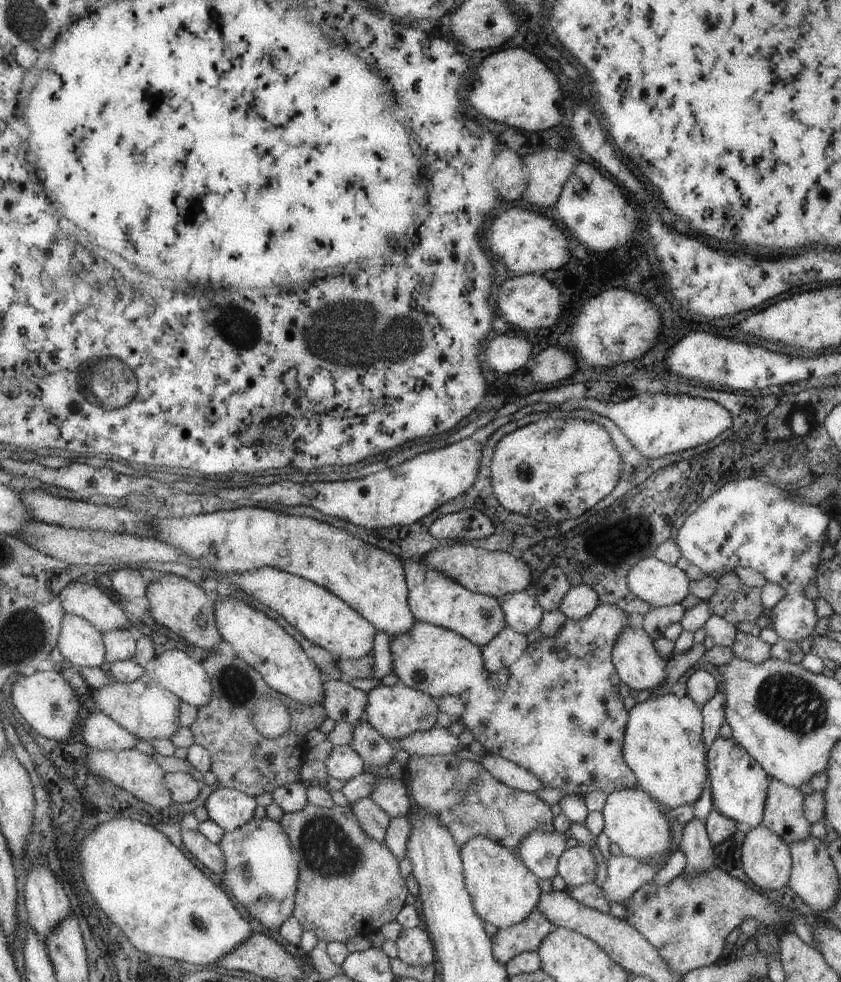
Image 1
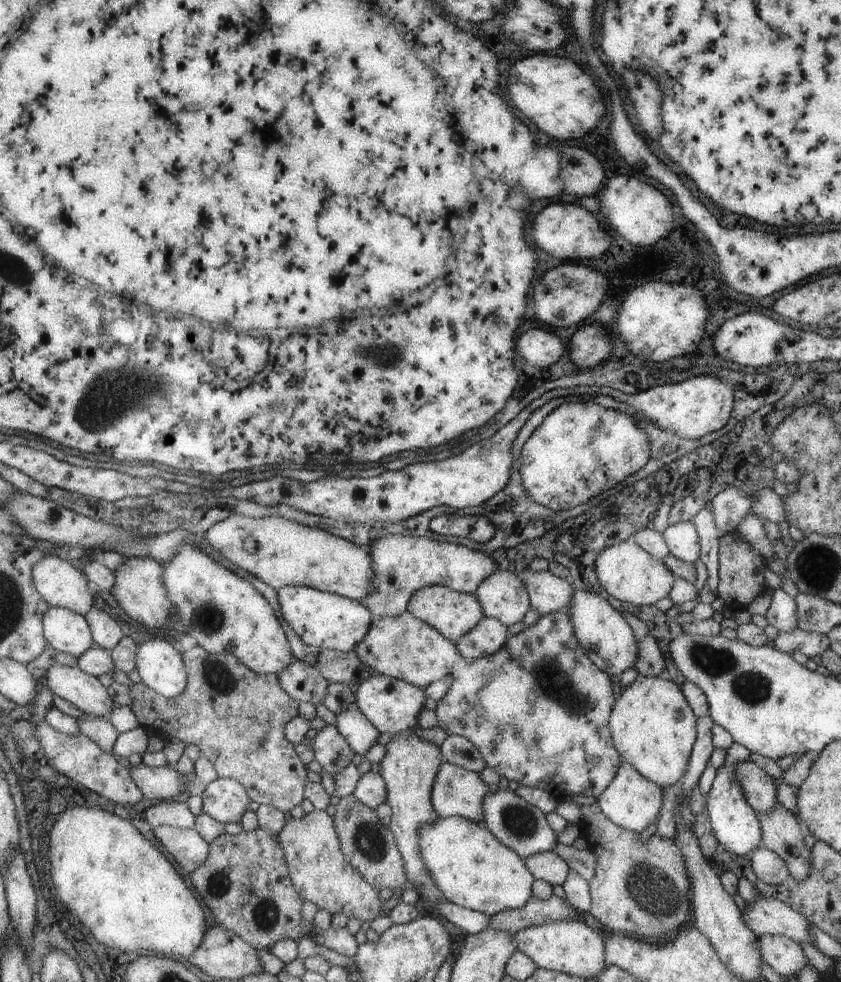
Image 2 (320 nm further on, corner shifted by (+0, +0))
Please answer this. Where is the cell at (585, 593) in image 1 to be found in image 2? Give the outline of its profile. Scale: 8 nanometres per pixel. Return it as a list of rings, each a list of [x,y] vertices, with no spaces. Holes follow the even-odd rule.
[[[525,567],[519,574],[523,588],[528,594],[530,608],[540,615],[568,608],[574,590],[571,586],[548,570],[532,571]]]

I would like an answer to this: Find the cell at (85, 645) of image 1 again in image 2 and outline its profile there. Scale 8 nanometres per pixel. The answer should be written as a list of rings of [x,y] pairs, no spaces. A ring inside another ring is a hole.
[[[51,607],[43,615],[43,628],[46,639],[57,653],[66,652],[77,658],[93,645],[85,616],[71,609]]]

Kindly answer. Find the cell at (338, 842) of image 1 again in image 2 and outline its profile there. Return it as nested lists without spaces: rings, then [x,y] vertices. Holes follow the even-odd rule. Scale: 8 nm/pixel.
[[[313,809],[305,813],[303,818],[291,818],[284,822],[276,837],[283,851],[293,888],[303,900],[309,900],[318,909],[329,914],[342,912],[347,918],[359,919],[361,922],[370,922],[379,917],[383,901],[379,900],[378,891],[367,884],[343,856],[338,847],[332,816],[325,811]]]

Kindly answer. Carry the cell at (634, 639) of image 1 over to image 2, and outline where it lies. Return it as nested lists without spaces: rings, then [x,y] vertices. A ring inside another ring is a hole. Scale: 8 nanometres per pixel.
[[[574,591],[568,607],[568,617],[573,627],[573,634],[587,658],[600,670],[612,678],[617,678],[623,670],[632,667],[637,658],[637,641],[631,627],[625,622],[606,600],[598,594],[587,591]]]

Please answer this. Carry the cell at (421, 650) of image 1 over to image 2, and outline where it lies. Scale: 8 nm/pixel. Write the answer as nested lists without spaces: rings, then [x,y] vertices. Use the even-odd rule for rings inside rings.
[[[407,610],[394,617],[384,616],[372,619],[365,636],[354,646],[353,650],[357,658],[371,670],[375,670],[375,672],[386,677],[405,681],[422,689],[432,680],[439,680],[447,675],[451,677],[457,675],[464,659],[448,638],[441,636],[434,628],[419,620]]]

